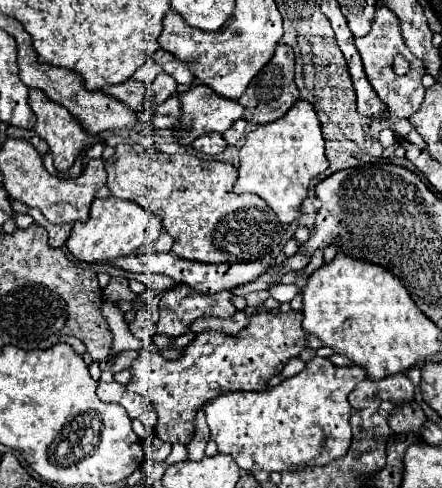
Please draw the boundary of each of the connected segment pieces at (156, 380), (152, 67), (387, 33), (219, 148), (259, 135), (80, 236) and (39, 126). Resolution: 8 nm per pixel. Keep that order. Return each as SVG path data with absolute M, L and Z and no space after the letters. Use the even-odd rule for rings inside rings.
M289 310L287 314L261 312L249 318L247 328L237 336L219 332L201 332L187 344L185 354L177 360L163 360L155 344L141 350L139 358L131 364L133 378L127 384L129 392L141 394L155 406L157 436L169 444L189 444L193 434L195 412L209 400L227 392L267 388L267 380L281 372L289 358L295 358L305 348L307 332L301 328L301 312Z
M147 62L147 64L143 64L143 66L133 74L133 78L137 78L137 80L149 84L149 82L153 82L153 78L155 78L157 74L161 74L161 72L163 72L163 70L161 70L161 64Z
M379 4L377 6L375 20L373 20L373 26L371 26L371 32L367 36L363 36L363 38L355 38L355 46L357 46L359 54L361 54L365 74L369 78L373 90L381 98L381 102L397 118L409 118L413 114L413 110L417 110L419 104L423 102L425 88L421 84L421 78L425 74L425 66L421 66L421 60L419 58L413 58L413 54L409 54L409 48L405 48L403 38L401 38L401 32L399 32L397 16L387 6L381 6ZM397 54L401 54L409 62L409 66L411 66L405 76L397 76L393 72L393 58Z
M207 132L207 134L203 134L201 138L197 138L191 146L193 146L197 152L203 152L203 154L213 156L213 154L223 152L223 150L225 150L225 146L227 146L227 142L225 142L225 138L223 138L221 134Z
M297 100L283 118L271 124L261 124L253 132L249 132L239 156L241 164L235 192L251 192L261 196L283 224L291 224L301 216L299 206L307 196L311 178L315 178L329 166L321 122L315 108L305 100Z
M109 196L91 204L91 214L87 222L73 224L67 248L83 262L111 262L115 258L133 254L143 244L155 242L161 236L161 228L161 218L157 218L157 214L151 214L143 206L137 206L137 202L133 200Z
M31 90L29 104L37 118L33 130L49 144L55 168L59 172L67 170L85 146L99 140L95 136L87 136L67 108L49 102L49 98L45 98L39 90Z

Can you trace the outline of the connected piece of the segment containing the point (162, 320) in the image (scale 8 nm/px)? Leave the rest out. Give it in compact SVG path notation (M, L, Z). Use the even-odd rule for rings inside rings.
M177 284L165 290L159 302L159 322L157 334L165 334L167 338L175 340L189 332L189 326L197 318L215 316L215 318L229 318L237 310L231 302L231 292L217 292L213 296L197 294L185 284Z

